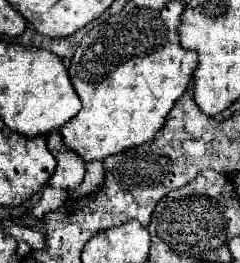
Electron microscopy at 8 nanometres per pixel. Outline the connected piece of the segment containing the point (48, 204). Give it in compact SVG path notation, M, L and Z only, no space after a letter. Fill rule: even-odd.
M45 186L45 188L43 188L43 194L41 194L41 200L39 200L39 204L35 206L35 210L33 210L35 218L37 218L37 216L43 216L43 214L49 212L49 210L55 210L57 206L61 206L61 204L67 200L67 196L69 196L69 194L67 194L65 190Z

